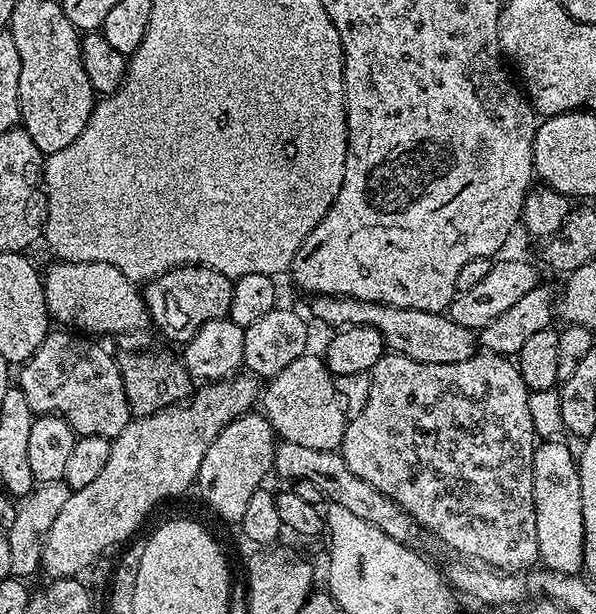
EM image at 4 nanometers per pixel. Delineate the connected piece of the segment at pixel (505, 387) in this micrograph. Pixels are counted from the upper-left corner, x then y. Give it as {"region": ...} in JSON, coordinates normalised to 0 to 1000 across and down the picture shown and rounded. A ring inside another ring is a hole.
{"region":[[[649,572],[639,585],[633,585],[621,611],[619,656],[612,656],[612,669],[606,669],[606,676],[581,687],[577,702],[572,736],[579,754],[586,754],[586,767],[612,780],[612,787],[633,793],[639,806],[649,806],[685,836],[708,858],[711,870],[723,873],[725,868],[740,886],[752,888],[763,904],[797,912],[815,925],[852,936],[871,936],[889,928],[904,914],[901,839],[894,819],[894,741],[901,713],[894,682],[888,678],[888,637],[881,630],[881,617],[874,617],[869,593],[857,581],[815,572],[799,573],[797,580],[780,585],[780,591],[700,591],[700,585]]]}

